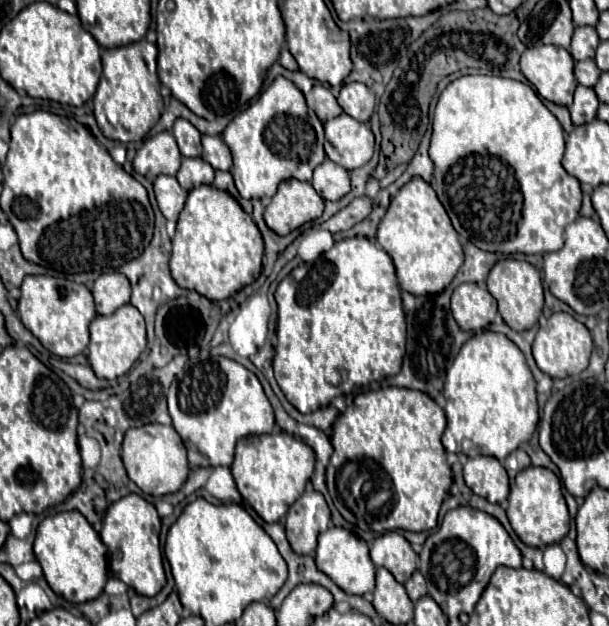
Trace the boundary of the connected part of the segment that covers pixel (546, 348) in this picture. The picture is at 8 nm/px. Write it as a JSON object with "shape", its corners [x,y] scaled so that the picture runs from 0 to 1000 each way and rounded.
{"shape":[[[906,500],[897,522],[887,522],[880,542],[874,548],[874,567],[887,586],[903,602],[933,602],[943,596],[956,596],[966,586],[966,573],[972,564],[972,535],[969,529],[946,513],[936,500]]]}

